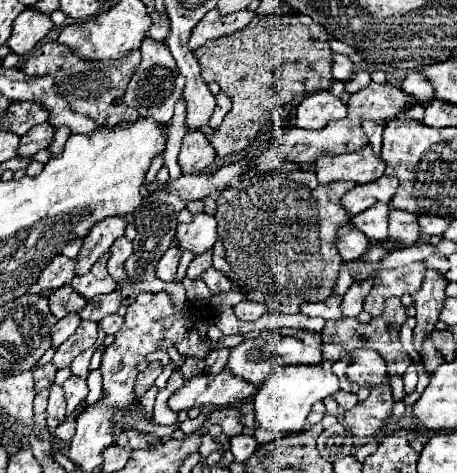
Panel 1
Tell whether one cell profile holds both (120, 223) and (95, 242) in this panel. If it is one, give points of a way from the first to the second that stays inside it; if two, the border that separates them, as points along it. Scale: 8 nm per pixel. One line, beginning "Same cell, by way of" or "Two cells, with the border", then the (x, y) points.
Same cell, by way of (97, 231)

